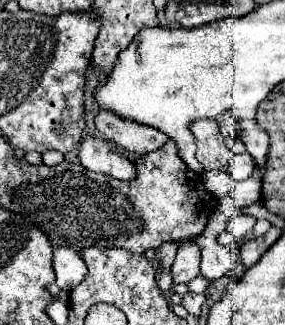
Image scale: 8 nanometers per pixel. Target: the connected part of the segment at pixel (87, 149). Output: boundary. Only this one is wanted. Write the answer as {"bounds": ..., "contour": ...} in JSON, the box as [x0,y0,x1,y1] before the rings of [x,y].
{"bounds":[78,137,136,181],"contour":[[[86,137],[82,141],[78,159],[86,169],[110,175],[120,181],[130,181],[136,177],[134,163],[124,157],[116,147],[98,137]]]}

